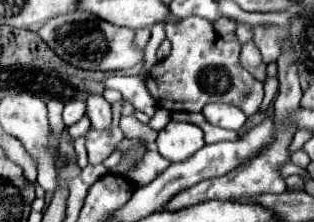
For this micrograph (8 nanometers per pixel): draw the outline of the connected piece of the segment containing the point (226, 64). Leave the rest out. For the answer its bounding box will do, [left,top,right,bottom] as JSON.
[141,16,263,116]

